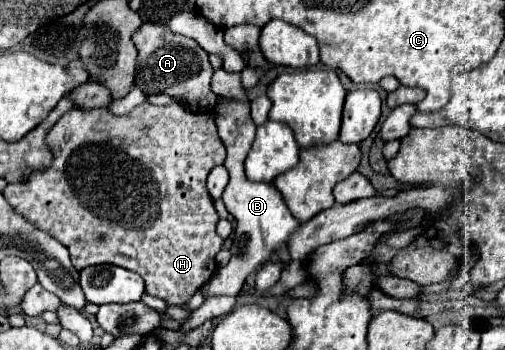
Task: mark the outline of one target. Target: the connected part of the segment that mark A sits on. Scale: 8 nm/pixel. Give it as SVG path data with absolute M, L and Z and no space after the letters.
M144 22L138 32L134 32L134 44L138 50L138 78L136 86L144 94L170 94L180 102L186 102L198 110L212 110L218 102L218 96L210 90L212 66L208 62L208 54L194 42L192 38L170 34L166 24Z

